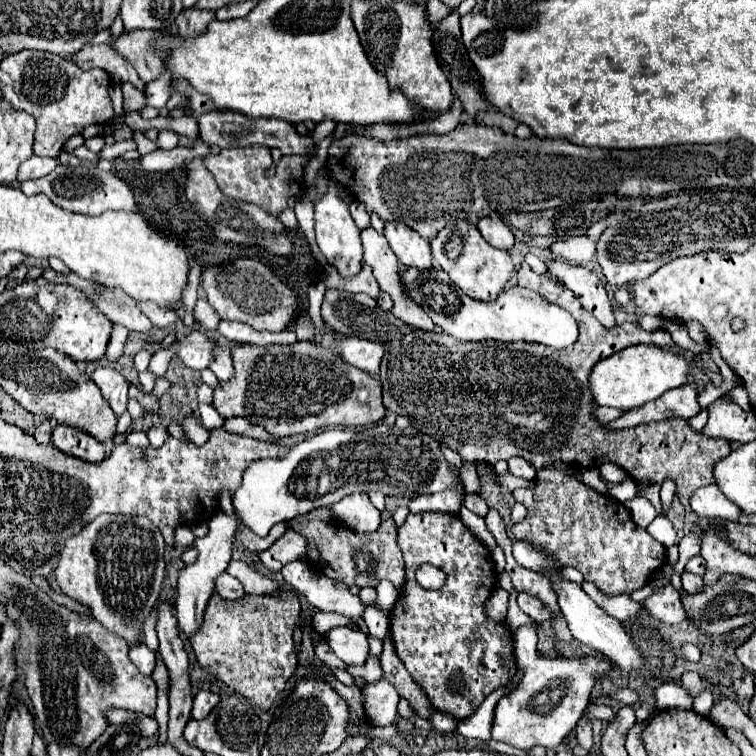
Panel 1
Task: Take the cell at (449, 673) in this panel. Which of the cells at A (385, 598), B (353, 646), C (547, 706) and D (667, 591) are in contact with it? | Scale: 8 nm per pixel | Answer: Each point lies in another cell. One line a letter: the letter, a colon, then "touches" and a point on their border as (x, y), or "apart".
A: touches (393, 603)
B: apart
C: touches (513, 651)
D: apart

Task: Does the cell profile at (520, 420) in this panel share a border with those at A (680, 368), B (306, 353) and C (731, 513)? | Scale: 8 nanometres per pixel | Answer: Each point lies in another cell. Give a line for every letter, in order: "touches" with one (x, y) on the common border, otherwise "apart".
A: touches (617, 352)
B: touches (381, 392)
C: touches (702, 486)

